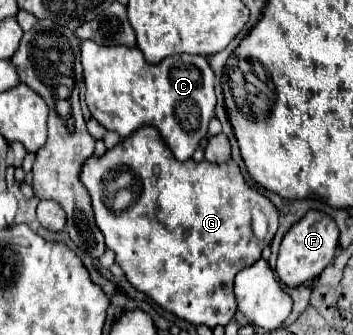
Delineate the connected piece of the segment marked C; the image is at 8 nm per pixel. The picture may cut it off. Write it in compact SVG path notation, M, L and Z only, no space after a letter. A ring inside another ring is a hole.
M92 40L82 42L82 66L84 66L84 84L86 84L86 104L90 114L112 132L118 132L122 138L130 136L142 126L158 128L162 140L168 144L176 160L192 158L194 150L200 146L200 140L208 134L208 122L214 116L216 94L214 94L214 72L204 56L178 54L168 56L160 64L148 64L138 48L124 46L98 46Z

